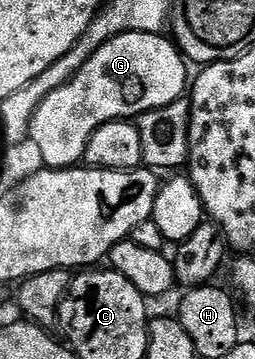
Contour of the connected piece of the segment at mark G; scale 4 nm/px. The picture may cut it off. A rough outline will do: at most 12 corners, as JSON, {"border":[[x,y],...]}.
{"border":[[156,32],[112,37],[36,110],[29,143],[72,168],[88,138],[183,99]]}

